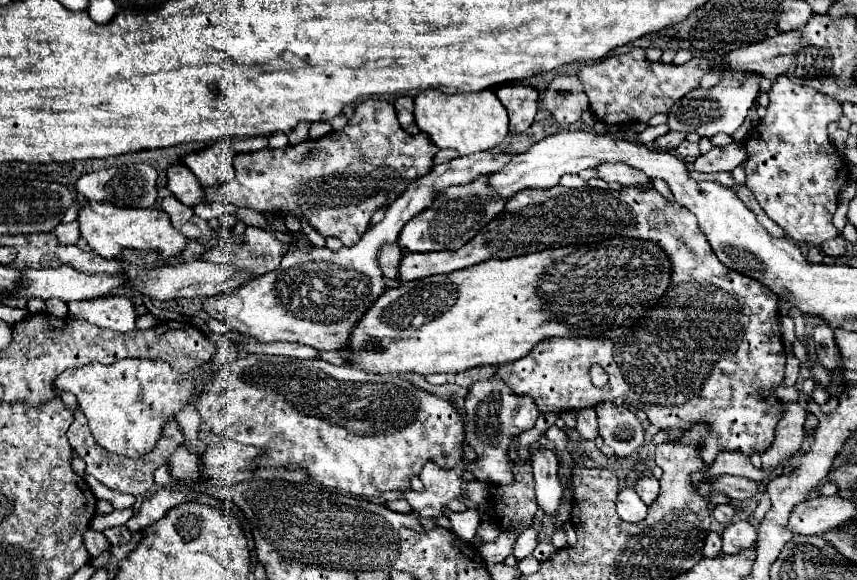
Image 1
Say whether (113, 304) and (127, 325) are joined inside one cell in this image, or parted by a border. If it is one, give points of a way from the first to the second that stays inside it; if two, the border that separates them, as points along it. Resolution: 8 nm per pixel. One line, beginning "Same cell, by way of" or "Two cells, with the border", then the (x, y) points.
Same cell, by way of (125, 311)

